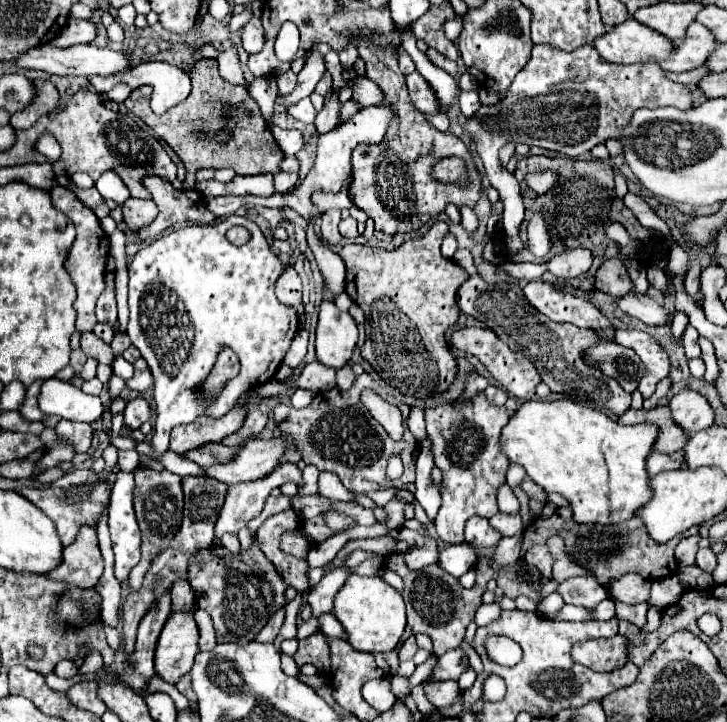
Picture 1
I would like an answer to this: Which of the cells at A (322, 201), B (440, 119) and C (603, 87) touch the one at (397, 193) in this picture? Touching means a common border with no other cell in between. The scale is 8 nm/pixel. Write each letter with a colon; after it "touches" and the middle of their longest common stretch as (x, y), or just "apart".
A: touches (349, 198)
B: touches (435, 127)
C: touches (483, 173)

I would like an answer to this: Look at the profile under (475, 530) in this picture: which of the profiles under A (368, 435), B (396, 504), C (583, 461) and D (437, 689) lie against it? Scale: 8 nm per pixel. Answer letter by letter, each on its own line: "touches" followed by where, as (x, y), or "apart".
A: apart
B: apart
C: apart
D: apart

